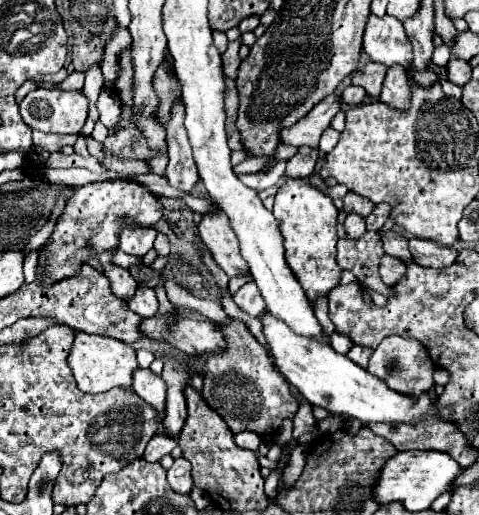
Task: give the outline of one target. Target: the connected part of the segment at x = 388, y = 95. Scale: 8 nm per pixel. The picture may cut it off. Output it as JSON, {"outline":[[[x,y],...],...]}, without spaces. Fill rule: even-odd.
{"outline":[[[390,67],[384,79],[380,101],[386,103],[390,109],[406,111],[410,109],[410,97],[412,97],[412,91],[406,79],[406,71],[402,71],[402,67]]]}

